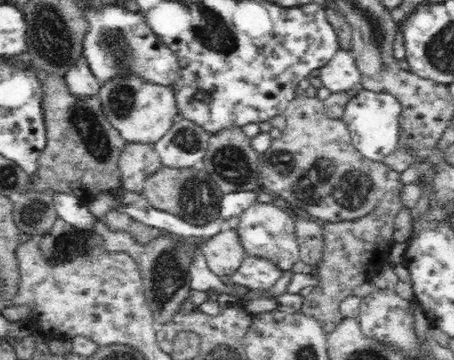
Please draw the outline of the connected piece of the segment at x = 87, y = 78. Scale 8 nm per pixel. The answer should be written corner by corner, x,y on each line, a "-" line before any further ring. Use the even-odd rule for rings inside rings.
83,54
79,61
66,71
64,79
66,79
66,85
69,86
71,94
77,96
77,98
98,97
103,85
103,82
92,73
92,69
88,66
88,61

